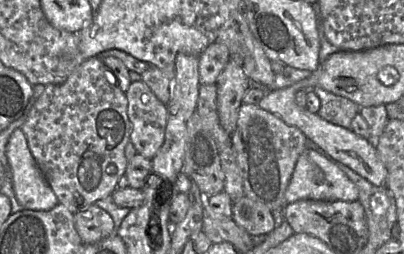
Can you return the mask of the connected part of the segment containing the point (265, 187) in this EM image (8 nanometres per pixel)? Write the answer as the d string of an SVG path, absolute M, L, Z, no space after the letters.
M253 104L241 105L237 127L231 137L243 178L244 195L263 204L270 211L284 208L285 192L296 162L307 148L315 146L299 129Z

